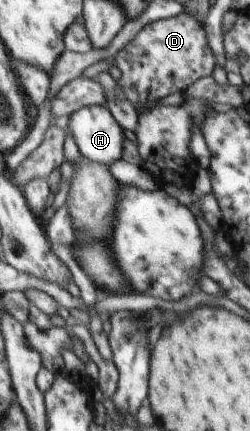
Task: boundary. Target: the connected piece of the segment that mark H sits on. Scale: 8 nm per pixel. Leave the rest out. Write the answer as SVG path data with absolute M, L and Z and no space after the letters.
M83 106L61 124L71 132L83 158L103 165L122 159L126 137L107 106Z

